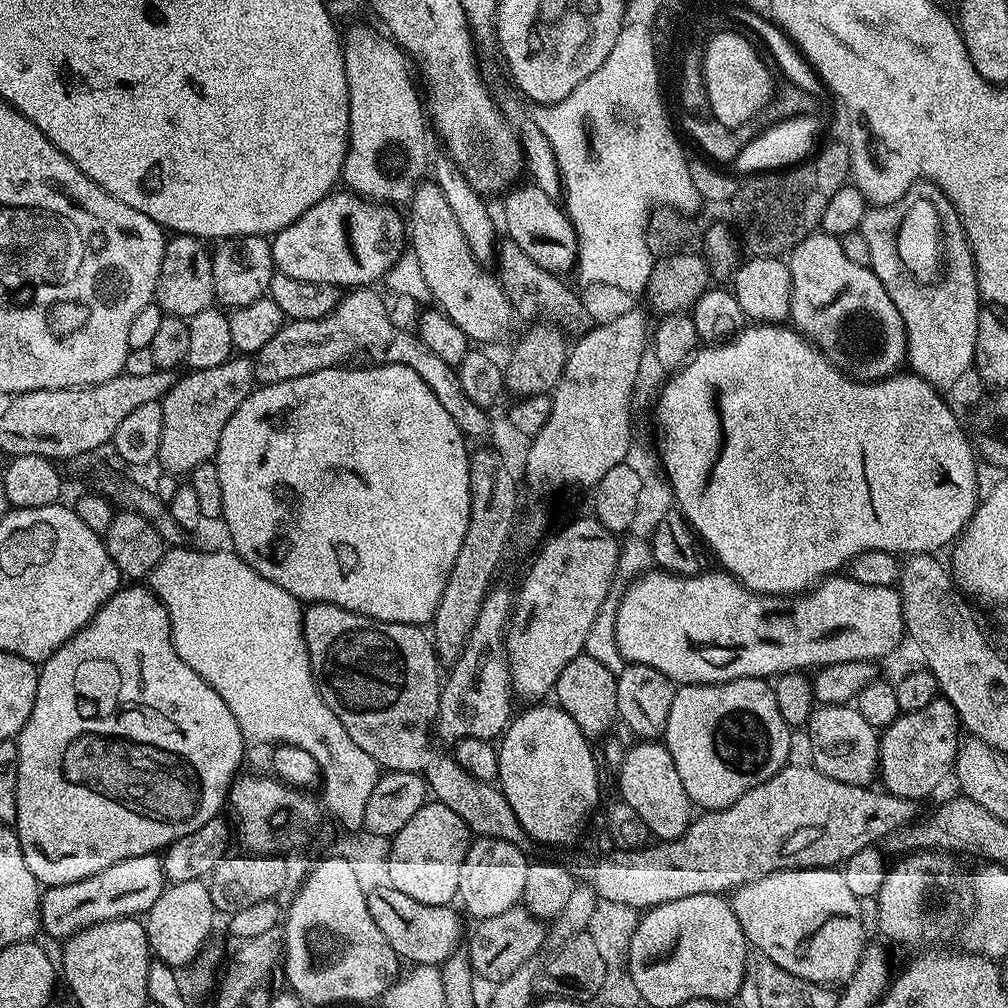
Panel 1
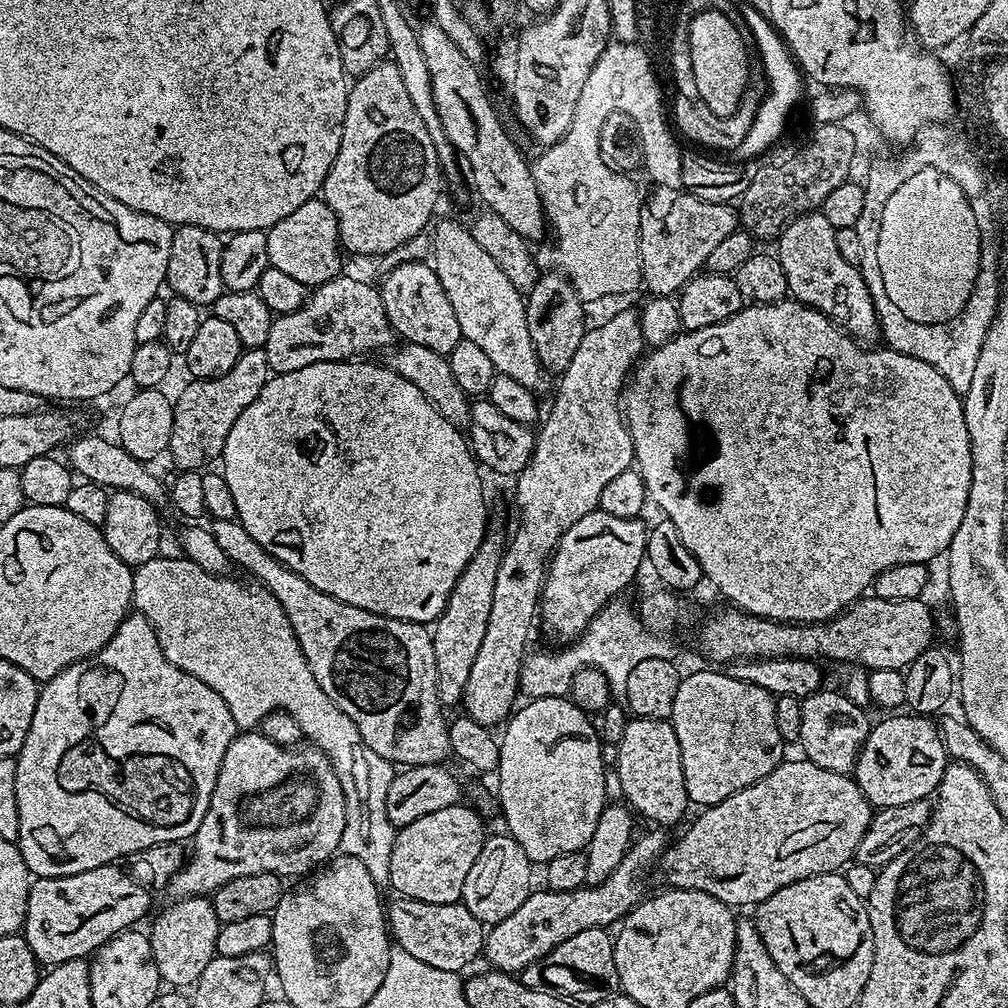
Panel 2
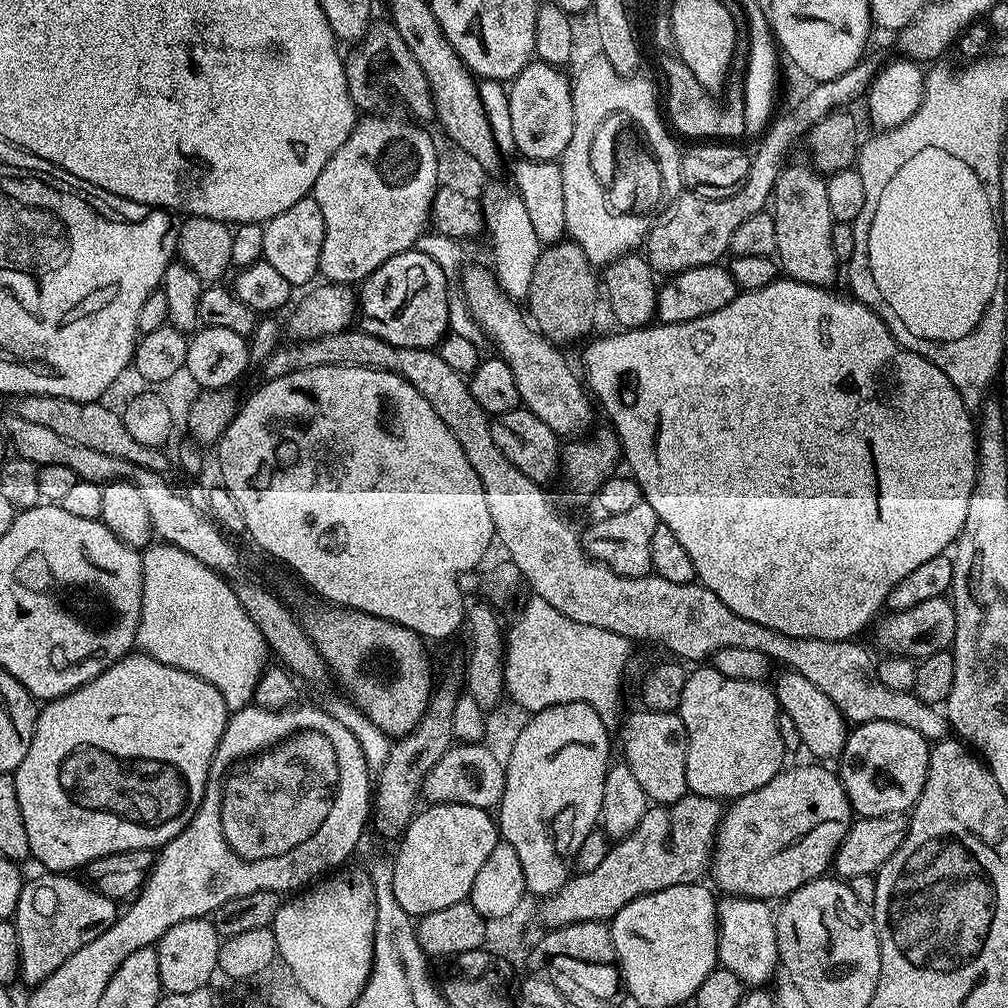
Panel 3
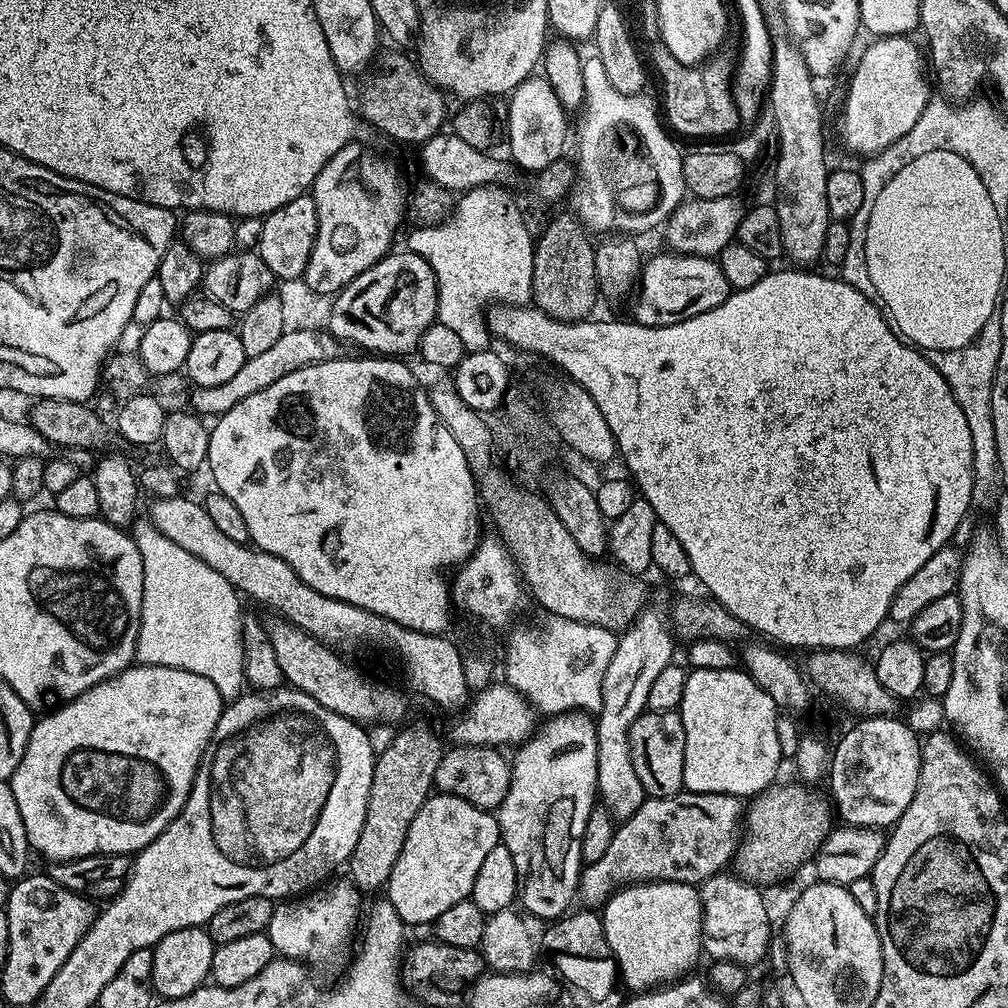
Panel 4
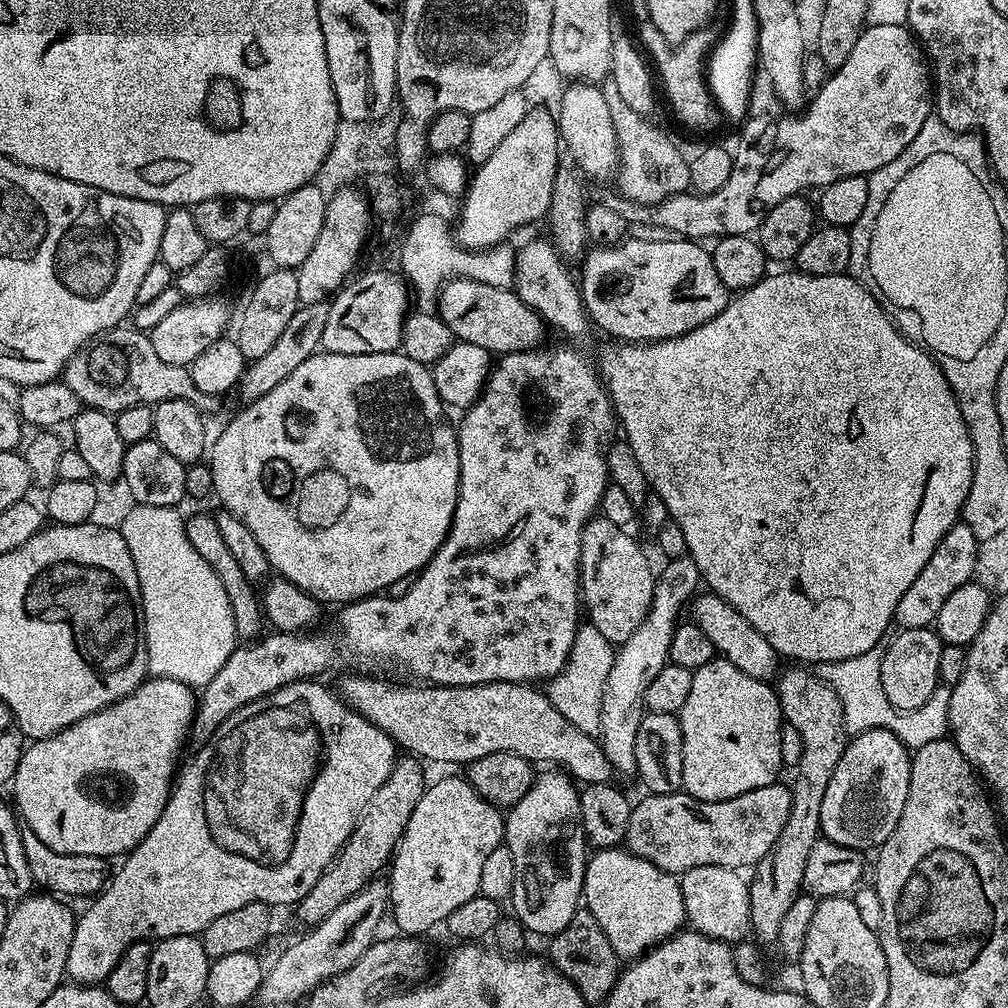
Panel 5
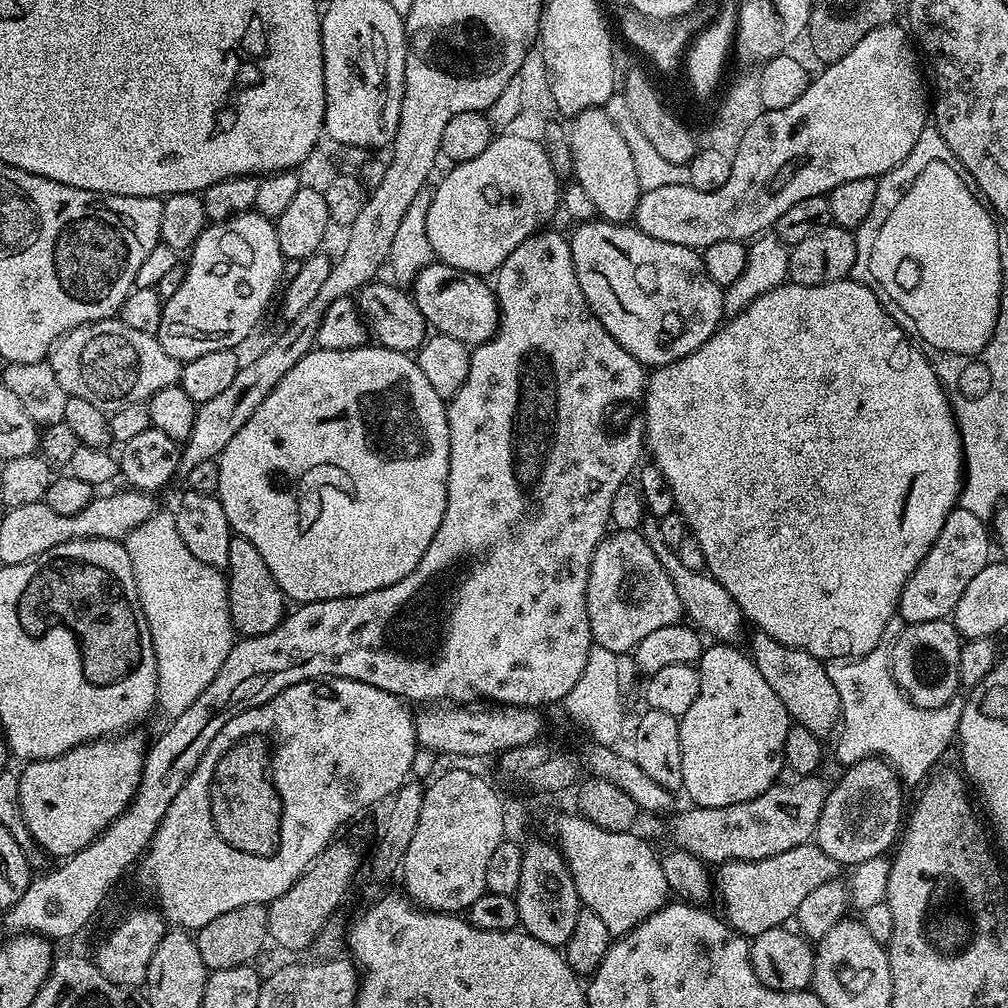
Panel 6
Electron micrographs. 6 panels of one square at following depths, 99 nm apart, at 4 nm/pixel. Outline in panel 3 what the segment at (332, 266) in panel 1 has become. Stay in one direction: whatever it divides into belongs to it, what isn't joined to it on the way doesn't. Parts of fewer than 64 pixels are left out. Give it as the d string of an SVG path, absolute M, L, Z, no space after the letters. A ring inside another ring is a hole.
M306 195L298 202L294 202L294 206L290 206L290 210L282 210L282 214L278 214L272 220L264 224L264 255L263 259L270 262L270 266L274 266L274 270L278 270L278 274L282 274L282 278L286 278L286 282L293 286L299 284L311 285L312 279L317 279L320 271L320 255L322 254L322 242L324 241L324 223L322 222L322 210L318 210L318 202L313 196Z

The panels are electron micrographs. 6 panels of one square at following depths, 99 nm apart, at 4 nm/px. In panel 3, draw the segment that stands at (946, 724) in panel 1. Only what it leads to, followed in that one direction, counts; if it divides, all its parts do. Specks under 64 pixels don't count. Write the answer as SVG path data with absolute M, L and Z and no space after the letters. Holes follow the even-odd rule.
M872 721L855 725L838 757L838 775L853 813L857 817L907 813L924 789L929 751L929 741L922 734L896 722Z

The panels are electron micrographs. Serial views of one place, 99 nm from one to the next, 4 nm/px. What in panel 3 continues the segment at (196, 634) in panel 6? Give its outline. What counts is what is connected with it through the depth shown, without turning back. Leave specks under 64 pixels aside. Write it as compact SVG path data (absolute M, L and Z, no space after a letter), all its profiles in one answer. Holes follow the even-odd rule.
M153 543L143 549L142 559L142 606L140 625L136 631L139 651L145 656L154 657L166 666L174 666L178 670L210 682L210 686L214 686L214 690L222 694L229 710L249 707L254 700L255 686L266 667L264 655L267 657L270 649L258 626L250 622L238 598L234 598L231 583L221 573L198 562L198 558L178 550L173 544Z

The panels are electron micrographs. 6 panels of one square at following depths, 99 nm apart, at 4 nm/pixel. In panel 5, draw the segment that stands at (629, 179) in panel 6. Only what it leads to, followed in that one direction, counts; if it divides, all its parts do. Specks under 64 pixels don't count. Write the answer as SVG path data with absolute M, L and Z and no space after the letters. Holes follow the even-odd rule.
M592 82L569 83L563 89L555 117L563 151L572 155L571 163L585 177L611 181L617 171L616 131L603 87Z

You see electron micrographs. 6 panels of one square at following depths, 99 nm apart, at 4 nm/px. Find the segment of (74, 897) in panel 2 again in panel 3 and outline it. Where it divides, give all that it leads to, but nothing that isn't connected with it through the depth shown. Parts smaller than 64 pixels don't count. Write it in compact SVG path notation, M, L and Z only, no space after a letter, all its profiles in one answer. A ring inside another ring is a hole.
M44 874L48 876L36 876L32 881L25 883L20 890L20 897L16 903L14 923L18 942L20 943L20 974L19 979L25 980L28 986L41 984L66 958L70 958L86 942L94 942L98 934L102 934L112 925L118 915L117 901L106 898L95 888L89 886L83 879L75 880L72 874Z

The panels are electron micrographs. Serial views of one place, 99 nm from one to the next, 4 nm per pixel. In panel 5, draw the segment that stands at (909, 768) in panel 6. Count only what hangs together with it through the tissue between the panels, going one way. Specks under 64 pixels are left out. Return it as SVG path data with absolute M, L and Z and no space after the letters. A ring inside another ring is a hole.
M875 644L866 654L858 654L854 658L838 660L831 664L817 664L814 671L820 679L825 680L838 694L842 702L844 725L850 734L885 728L903 742L910 750L926 746L926 742L945 739L948 727L947 707L932 708L925 706L913 712L903 712L890 706L890 698L886 698L886 690L882 690L882 658L885 645Z

